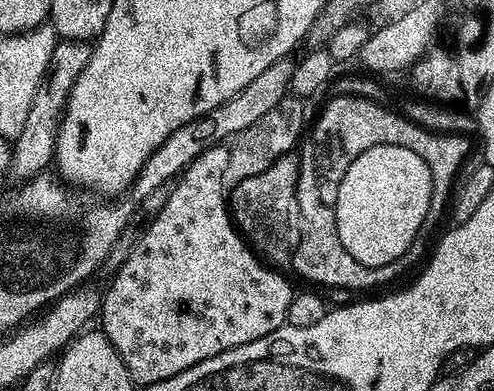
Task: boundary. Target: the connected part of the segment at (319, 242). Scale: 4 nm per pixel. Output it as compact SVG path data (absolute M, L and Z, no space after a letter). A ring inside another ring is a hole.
M308 167L301 168L298 175L298 215L300 216L300 238L292 256L291 268L296 269L300 277L313 281L316 285L329 285L332 289L372 289L375 285L384 285L395 277L400 277L420 256L423 258L423 236L416 237L411 247L394 263L386 263L382 267L366 267L342 247L342 239L338 239L338 223L336 210L320 198L320 189L316 186L316 173Z

